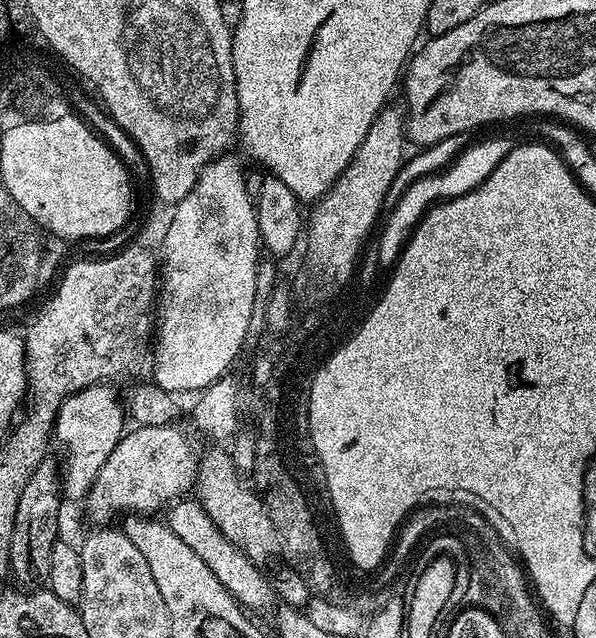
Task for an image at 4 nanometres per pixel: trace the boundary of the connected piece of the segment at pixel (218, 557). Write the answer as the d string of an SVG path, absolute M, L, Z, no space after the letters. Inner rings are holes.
M188 498L177 499L167 509L169 512L168 516L166 515L166 523L174 530L174 534L178 534L178 538L182 538L182 542L186 542L186 546L190 546L190 550L194 550L194 554L198 554L198 558L202 558L202 562L206 562L210 570L214 570L218 582L226 586L226 590L236 599L237 604L255 613L254 611L260 612L272 603L277 603L278 597L273 588L273 581L260 573L263 572L261 565L255 564L240 544L228 540L220 532L198 499L184 499Z

